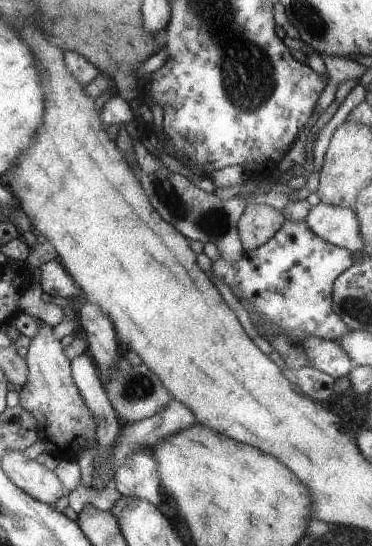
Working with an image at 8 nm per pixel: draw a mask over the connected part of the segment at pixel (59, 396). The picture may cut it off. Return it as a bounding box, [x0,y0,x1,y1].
[19,322,97,460]

